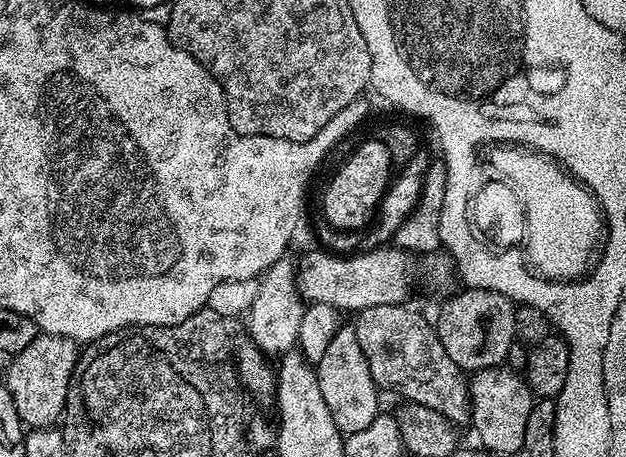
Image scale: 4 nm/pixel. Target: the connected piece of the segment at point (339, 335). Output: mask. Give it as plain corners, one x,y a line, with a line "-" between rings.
343,324
332,335
332,343
328,343
328,351
324,351
324,359
316,363
320,395
324,395
324,403
328,403
328,411
332,411
332,419
336,419
336,427
343,435
364,431
379,417
378,395
380,388
373,381
368,359
360,349
354,325

